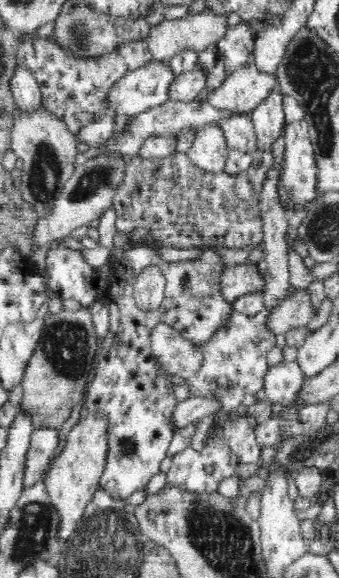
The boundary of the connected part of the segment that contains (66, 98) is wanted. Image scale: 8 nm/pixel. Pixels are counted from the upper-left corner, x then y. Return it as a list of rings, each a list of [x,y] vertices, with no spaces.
[[[26,35],[18,42],[16,51],[18,62],[29,68],[40,86],[42,102],[45,108],[57,114],[57,118],[67,124],[69,130],[77,135],[82,127],[94,122],[98,115],[107,113],[109,107],[105,95],[113,83],[127,72],[139,69],[153,60],[145,41],[120,44],[113,53],[95,57],[95,59],[78,59],[68,51],[62,51],[54,45],[52,39]]]

